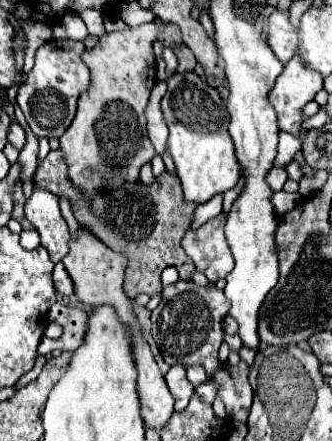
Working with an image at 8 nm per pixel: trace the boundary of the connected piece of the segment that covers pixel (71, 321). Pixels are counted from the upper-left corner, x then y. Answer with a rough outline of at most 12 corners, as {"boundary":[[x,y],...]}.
{"boundary":[[55,303],[49,321],[63,323],[59,339],[41,342],[38,355],[73,351],[87,333],[83,309]]}

